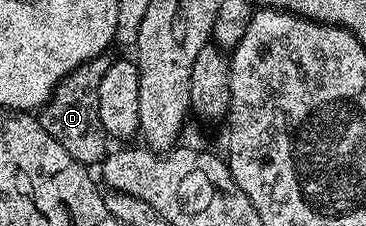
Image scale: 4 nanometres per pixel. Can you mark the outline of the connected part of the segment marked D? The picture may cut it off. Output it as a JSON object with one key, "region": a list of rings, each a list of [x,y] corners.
{"region":[[[106,55],[77,66],[55,87],[55,91],[47,99],[46,104],[38,109],[39,125],[48,132],[79,164],[98,165],[109,151],[109,137],[101,126],[101,114],[97,114],[97,90],[101,86],[101,78],[105,78],[105,70],[109,70],[111,60]]]}

